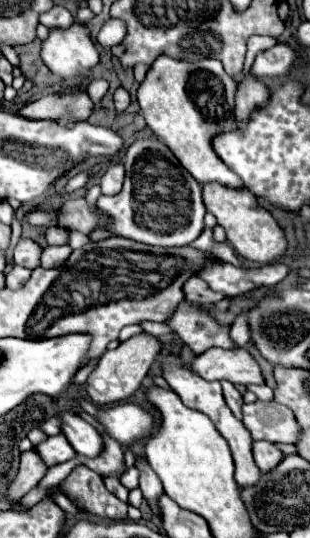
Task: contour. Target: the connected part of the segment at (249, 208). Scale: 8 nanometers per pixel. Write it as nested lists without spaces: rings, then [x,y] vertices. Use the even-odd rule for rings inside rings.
[[[206,183],[202,185],[202,199],[206,209],[218,219],[218,225],[224,227],[226,237],[238,255],[256,263],[270,263],[286,251],[286,237],[276,219],[258,205],[258,199],[254,199],[248,189],[232,189],[220,183]]]

